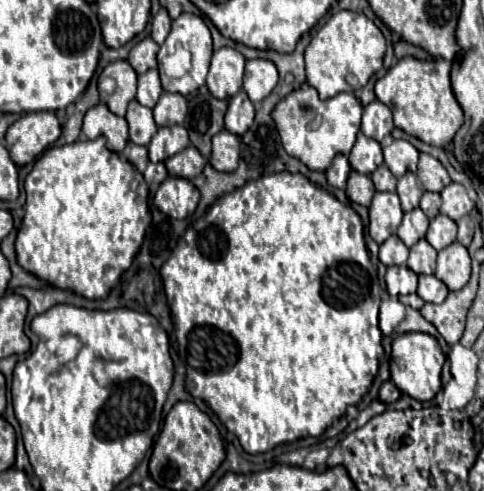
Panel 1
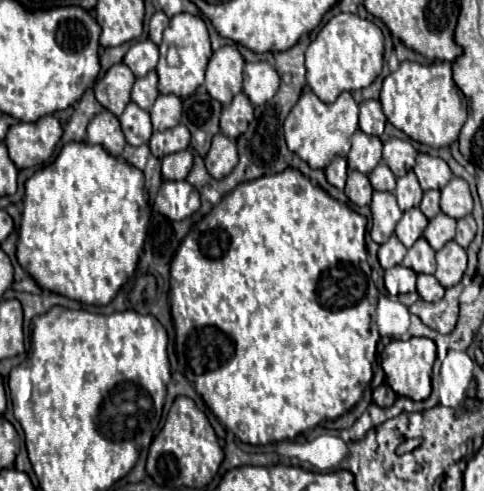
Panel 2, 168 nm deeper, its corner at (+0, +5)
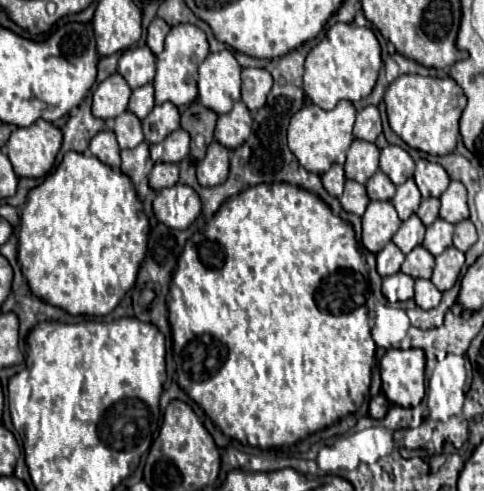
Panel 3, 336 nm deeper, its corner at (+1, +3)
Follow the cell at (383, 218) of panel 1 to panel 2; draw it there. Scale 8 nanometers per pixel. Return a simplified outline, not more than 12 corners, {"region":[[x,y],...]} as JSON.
{"region":[[373,192],[371,238],[383,244],[403,212],[391,192]]}

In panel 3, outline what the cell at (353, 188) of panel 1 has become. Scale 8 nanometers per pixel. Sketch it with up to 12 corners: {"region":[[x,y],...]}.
{"region":[[346,180],[340,202],[346,212],[362,216],[370,202],[366,186]]}

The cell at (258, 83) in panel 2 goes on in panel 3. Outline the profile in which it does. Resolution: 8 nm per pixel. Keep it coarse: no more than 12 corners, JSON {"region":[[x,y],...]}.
{"region":[[242,70],[242,100],[248,110],[266,104],[272,74]]}

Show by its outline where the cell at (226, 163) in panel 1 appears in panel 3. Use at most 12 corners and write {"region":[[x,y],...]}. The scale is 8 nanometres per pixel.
{"region":[[208,146],[198,164],[198,182],[218,186],[228,178],[230,150]]}

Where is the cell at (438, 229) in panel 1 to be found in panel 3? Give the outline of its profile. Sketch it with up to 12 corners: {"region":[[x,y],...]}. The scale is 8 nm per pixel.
{"region":[[438,218],[426,228],[422,246],[438,256],[452,244],[454,226]]}

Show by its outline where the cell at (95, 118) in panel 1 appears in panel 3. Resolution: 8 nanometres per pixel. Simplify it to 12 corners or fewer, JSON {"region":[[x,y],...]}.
{"region":[[112,130],[90,140],[90,152],[120,168],[120,148]]}

